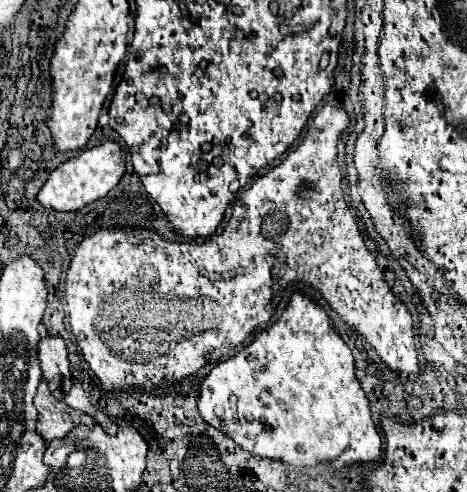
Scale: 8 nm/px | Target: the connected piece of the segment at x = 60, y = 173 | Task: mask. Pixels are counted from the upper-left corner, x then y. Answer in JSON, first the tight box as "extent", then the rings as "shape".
{"extent":[38,142,126,212],"shape":[[[104,142],[94,148],[86,148],[78,156],[62,162],[58,168],[52,170],[46,184],[38,192],[38,202],[44,208],[54,208],[60,212],[78,210],[102,196],[106,196],[122,178],[126,172],[126,156],[118,142]]]}

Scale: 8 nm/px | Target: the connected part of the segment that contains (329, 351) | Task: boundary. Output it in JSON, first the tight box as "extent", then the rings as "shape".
{"extent":[198,292,382,468],"shape":[[[292,292],[282,316],[266,326],[246,350],[220,362],[204,378],[198,410],[208,424],[226,432],[248,452],[280,458],[296,468],[314,466],[318,460],[334,460],[338,468],[378,460],[382,440],[370,418],[366,394],[354,376],[352,352],[316,300],[304,292]]]}

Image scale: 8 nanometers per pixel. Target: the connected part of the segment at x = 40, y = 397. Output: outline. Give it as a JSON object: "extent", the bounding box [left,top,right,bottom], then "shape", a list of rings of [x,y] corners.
{"extent":[34,380,94,442],"shape":[[[40,380],[40,384],[38,384],[34,406],[38,410],[36,430],[38,430],[38,434],[42,434],[42,438],[46,442],[66,436],[80,422],[84,422],[88,426],[94,424],[92,416],[88,416],[86,412],[76,412],[74,408],[68,408],[68,404],[64,404],[62,400],[56,400],[52,396],[52,392],[48,392],[46,380]]]}

